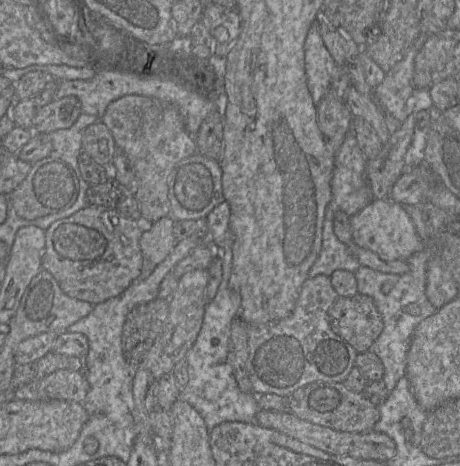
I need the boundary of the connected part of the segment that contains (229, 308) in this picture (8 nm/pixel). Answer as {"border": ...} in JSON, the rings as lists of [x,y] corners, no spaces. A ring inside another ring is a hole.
{"border":[[[224,249],[221,284],[214,299],[207,303],[199,335],[185,356],[189,381],[181,389],[180,399],[189,403],[202,416],[210,431],[223,422],[255,423],[256,413],[260,410],[258,396],[239,389],[227,360],[232,323],[239,317],[241,307],[239,293],[229,287],[232,264],[232,249]]]}

